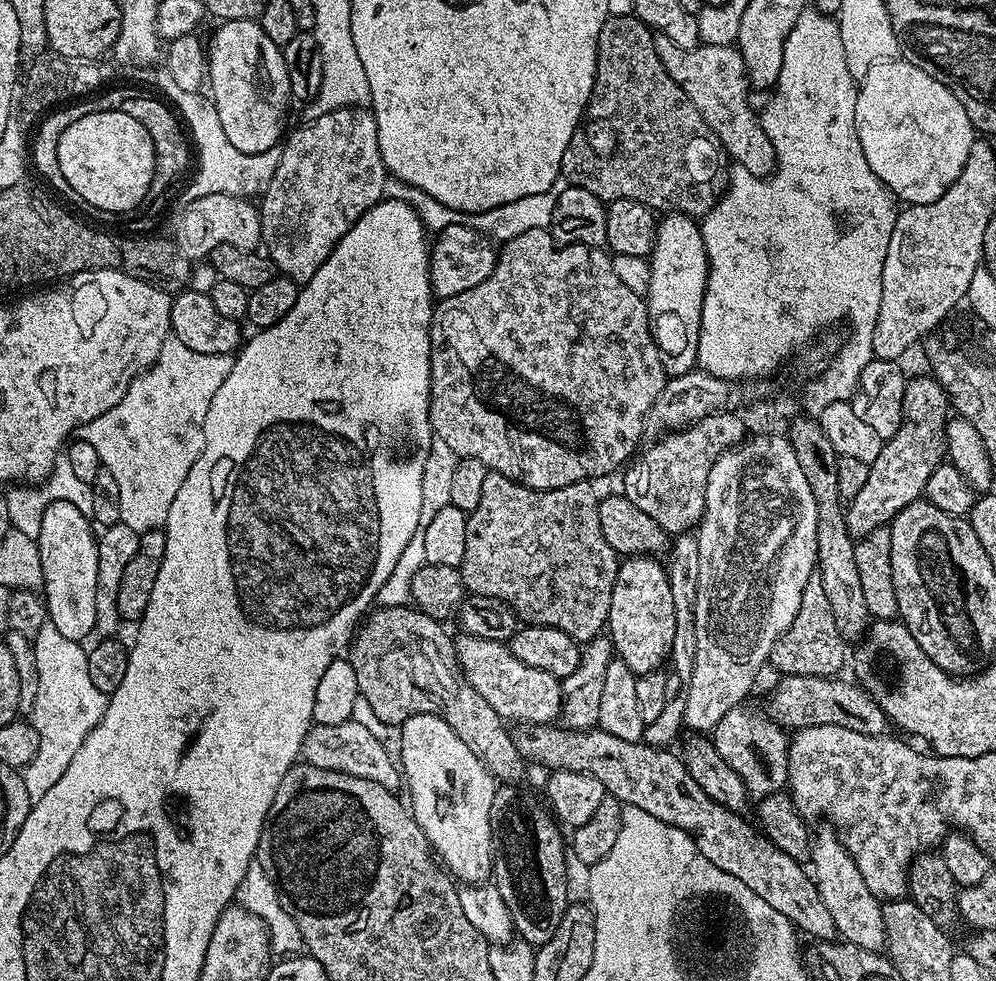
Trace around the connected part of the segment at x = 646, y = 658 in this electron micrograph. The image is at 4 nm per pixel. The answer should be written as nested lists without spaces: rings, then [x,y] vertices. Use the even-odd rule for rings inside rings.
[[[629,556],[621,563],[614,594],[610,594],[610,614],[606,625],[606,635],[612,642],[615,655],[637,676],[647,672],[659,672],[665,667],[674,642],[674,601],[668,581],[668,569],[659,559],[651,556]]]

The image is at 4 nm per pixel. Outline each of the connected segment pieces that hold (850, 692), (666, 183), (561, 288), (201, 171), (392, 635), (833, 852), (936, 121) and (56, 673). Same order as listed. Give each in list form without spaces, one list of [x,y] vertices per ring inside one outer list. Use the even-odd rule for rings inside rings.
[[[781,675],[772,697],[768,700],[767,715],[785,730],[829,724],[842,726],[846,730],[854,730],[858,734],[867,736],[885,735],[886,717],[878,702],[874,702],[874,698],[870,698],[870,694],[865,692],[859,683],[847,684],[842,679],[827,676]]]
[[[634,14],[628,16],[609,15],[608,21],[598,34],[596,47],[596,77],[588,106],[584,110],[584,118],[574,130],[574,138],[570,138],[570,146],[566,146],[561,171],[569,183],[582,190],[590,190],[600,200],[609,202],[620,199],[620,184],[624,184],[624,199],[634,199],[655,210],[659,204],[677,204],[678,212],[693,218],[702,218],[720,200],[720,195],[728,187],[728,172],[724,168],[726,153],[720,147],[720,139],[706,126],[702,114],[698,114],[698,106],[686,98],[682,86],[666,74],[666,66],[662,66],[662,58],[658,58],[656,36],[651,28],[646,27]],[[640,124],[672,124],[672,128],[648,128],[652,136],[652,144],[636,144],[640,140]],[[604,148],[612,148],[612,180],[604,180]],[[616,148],[628,148],[624,152],[624,168],[616,164],[620,156],[616,156]],[[632,148],[648,148],[648,152],[632,152]]]
[[[547,228],[526,230],[526,234],[518,234],[518,238],[507,241],[499,249],[496,265],[486,282],[478,282],[474,290],[454,294],[454,298],[440,300],[433,307],[432,325],[428,333],[432,367],[430,422],[433,437],[446,442],[446,446],[450,446],[458,458],[478,458],[478,462],[485,464],[491,471],[509,476],[511,480],[527,488],[535,488],[538,492],[570,486],[583,480],[596,482],[599,476],[608,476],[615,468],[623,469],[641,447],[644,418],[650,406],[654,406],[654,398],[658,398],[664,389],[666,373],[656,340],[652,337],[652,325],[648,323],[647,299],[634,294],[630,286],[622,286],[614,271],[612,256],[604,248],[581,244],[559,245]]]
[[[160,66],[156,70],[156,84],[165,92],[163,95],[169,101],[184,100],[178,112],[190,133],[190,144],[194,149],[194,171],[191,173],[192,181],[188,184],[187,199],[197,200],[206,194],[230,194],[245,198],[256,198],[263,194],[266,186],[270,186],[270,178],[274,178],[274,170],[278,170],[282,147],[277,146],[258,154],[242,154],[242,150],[236,149],[222,131],[222,122],[218,122],[218,110],[211,98],[200,92],[180,89],[168,68]]]
[[[411,605],[379,607],[365,619],[360,633],[353,637],[348,650],[348,659],[354,667],[357,693],[366,702],[375,718],[392,725],[403,725],[418,714],[431,714],[442,718],[458,738],[462,739],[474,756],[478,758],[491,775],[500,782],[520,782],[524,776],[526,761],[516,748],[513,733],[492,706],[465,681],[457,661],[455,639],[444,630],[445,625],[422,613]]]
[[[825,830],[811,837],[810,872],[818,886],[818,894],[822,894],[822,902],[826,902],[826,910],[830,910],[830,918],[834,918],[837,937],[854,946],[862,946],[862,950],[883,953],[888,935],[881,901],[870,894],[870,886],[866,886],[858,866],[854,866],[854,858],[850,858],[835,832]]]
[[[880,60],[865,69],[855,100],[855,129],[866,162],[905,205],[937,201],[960,176],[976,131],[956,95],[909,60]]]
[[[47,622],[38,630],[34,639],[38,662],[38,694],[30,713],[30,723],[38,734],[38,752],[29,764],[24,765],[22,775],[26,782],[26,794],[36,801],[66,774],[66,766],[78,754],[78,746],[86,742],[86,734],[98,726],[108,705],[109,693],[98,690],[90,679],[90,666],[85,645],[58,634]]]

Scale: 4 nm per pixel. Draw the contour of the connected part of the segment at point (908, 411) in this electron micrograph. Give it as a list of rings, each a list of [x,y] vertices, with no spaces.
[[[925,374],[917,380],[909,379],[904,386],[904,397],[902,398],[902,414],[904,420],[900,424],[898,434],[894,434],[882,446],[882,454],[874,458],[874,462],[868,465],[868,477],[866,486],[862,486],[862,491],[858,493],[858,498],[854,498],[846,508],[846,526],[849,534],[853,538],[859,538],[870,534],[874,530],[891,525],[892,519],[906,506],[910,506],[924,495],[926,478],[934,474],[934,470],[942,463],[946,456],[946,417],[943,412],[949,411],[950,397],[945,392],[940,381],[931,375]]]

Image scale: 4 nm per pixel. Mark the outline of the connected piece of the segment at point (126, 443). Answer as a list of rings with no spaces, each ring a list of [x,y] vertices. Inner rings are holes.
[[[169,338],[152,367],[130,382],[122,402],[79,429],[79,439],[92,443],[102,467],[114,474],[118,498],[122,498],[120,523],[130,530],[163,529],[168,521],[170,502],[202,454],[206,410],[230,374],[232,362],[231,355],[198,354],[190,346],[182,346],[180,340]]]

